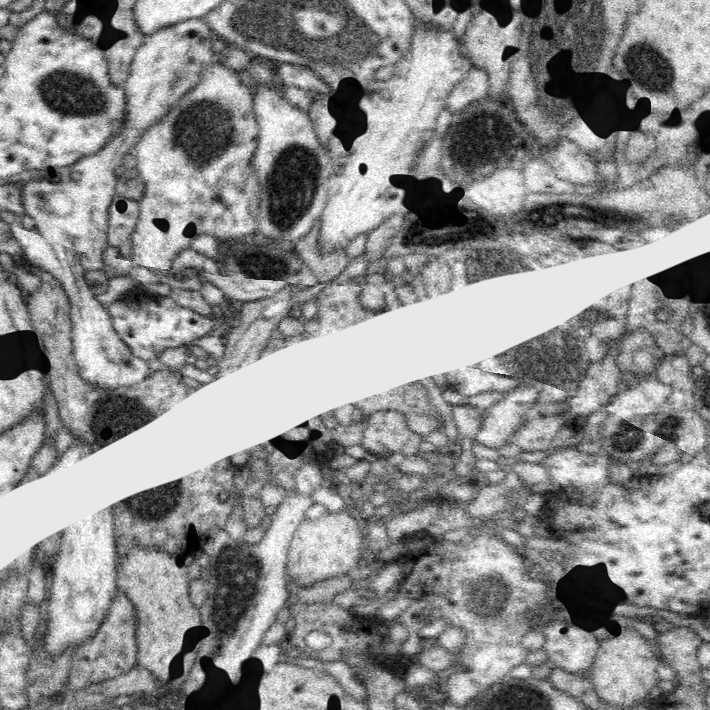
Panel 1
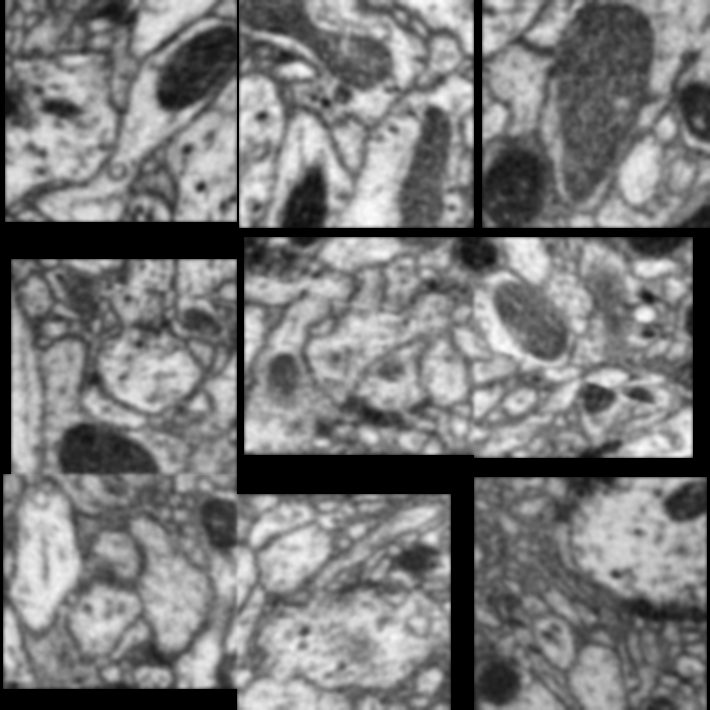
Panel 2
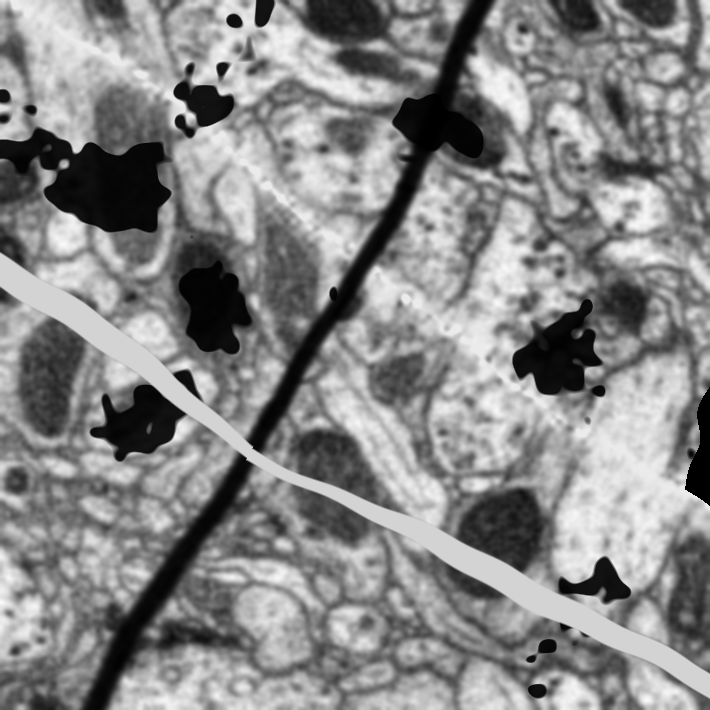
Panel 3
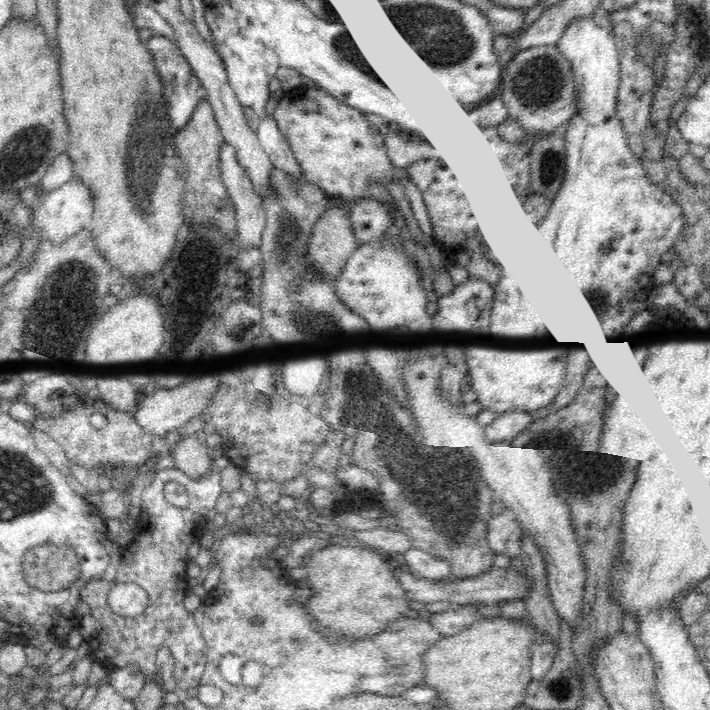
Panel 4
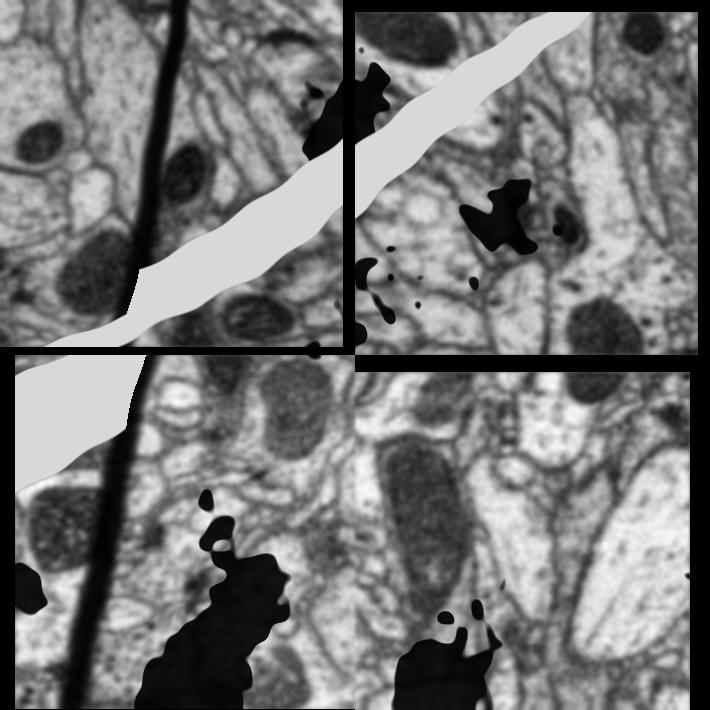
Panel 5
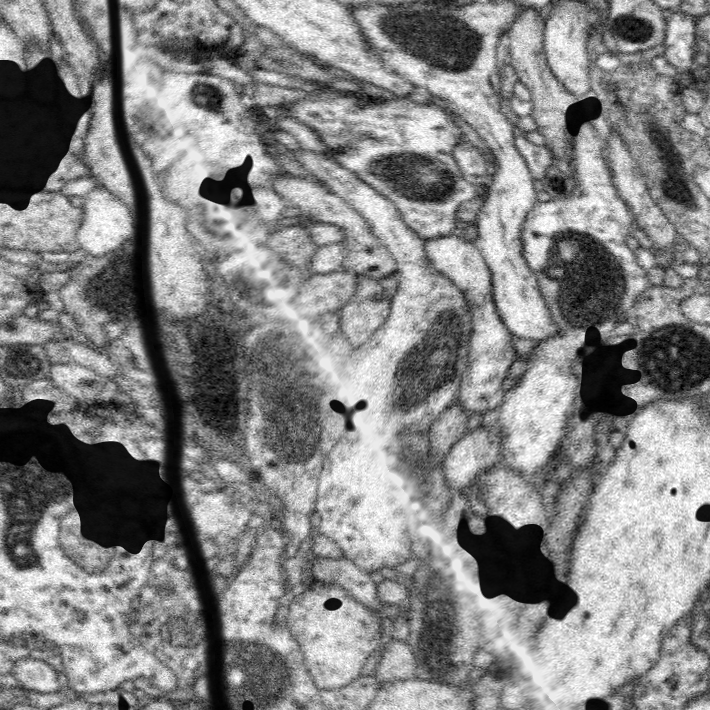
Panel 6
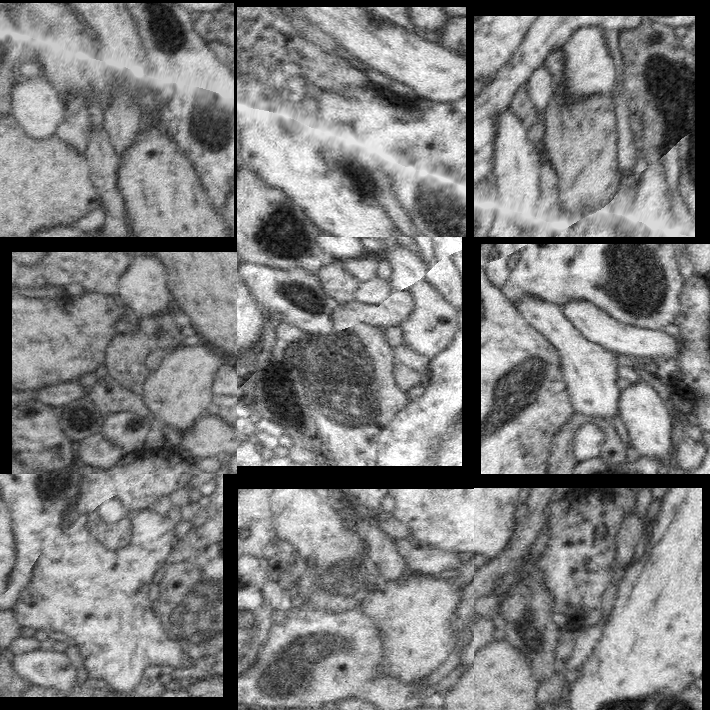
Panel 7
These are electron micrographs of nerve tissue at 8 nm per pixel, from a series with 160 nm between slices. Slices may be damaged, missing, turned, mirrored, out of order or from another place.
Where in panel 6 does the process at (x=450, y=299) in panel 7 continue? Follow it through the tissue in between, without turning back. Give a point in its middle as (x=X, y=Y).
(x=367, y=257)

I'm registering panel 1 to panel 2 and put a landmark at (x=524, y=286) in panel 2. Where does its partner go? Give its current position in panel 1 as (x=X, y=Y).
(x=505, y=255)

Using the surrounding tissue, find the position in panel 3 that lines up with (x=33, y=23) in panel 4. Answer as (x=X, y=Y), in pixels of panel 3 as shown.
(x=8, y=74)

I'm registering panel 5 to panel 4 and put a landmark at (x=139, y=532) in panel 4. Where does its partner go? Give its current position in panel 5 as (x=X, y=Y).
(x=148, y=556)

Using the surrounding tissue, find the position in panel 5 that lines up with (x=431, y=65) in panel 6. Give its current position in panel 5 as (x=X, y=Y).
(x=399, y=52)

